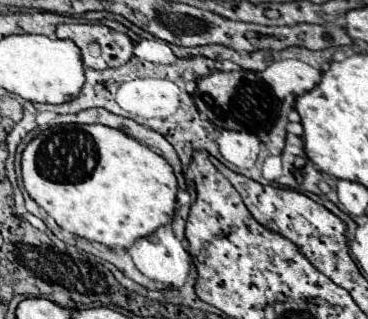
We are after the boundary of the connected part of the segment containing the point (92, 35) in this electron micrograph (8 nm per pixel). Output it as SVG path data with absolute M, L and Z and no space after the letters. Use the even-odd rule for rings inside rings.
M76 23L76 25L58 25L58 39L74 41L84 57L84 65L92 69L122 67L134 51L134 45L128 35L112 31L106 25Z

